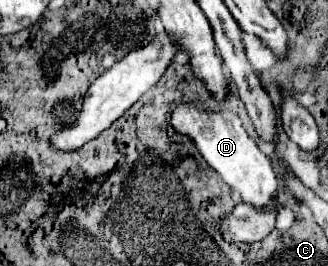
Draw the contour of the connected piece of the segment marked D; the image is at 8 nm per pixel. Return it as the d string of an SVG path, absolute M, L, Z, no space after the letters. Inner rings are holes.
M178 104L172 114L172 124L176 132L186 134L194 140L204 160L222 176L222 180L240 194L242 202L250 204L256 210L274 210L278 180L272 170L266 154L260 152L256 142L246 134L240 118L232 112L208 112L198 104Z

